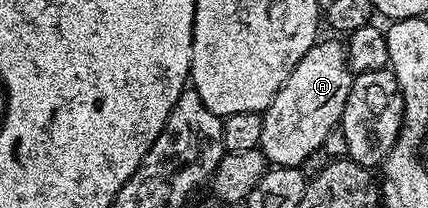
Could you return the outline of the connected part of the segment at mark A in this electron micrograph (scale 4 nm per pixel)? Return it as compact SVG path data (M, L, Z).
M321 39L309 48L275 99L263 110L263 135L259 148L270 166L304 166L304 161L324 146L327 135L341 124L354 76L349 67L349 54L342 42L340 45L337 41Z

